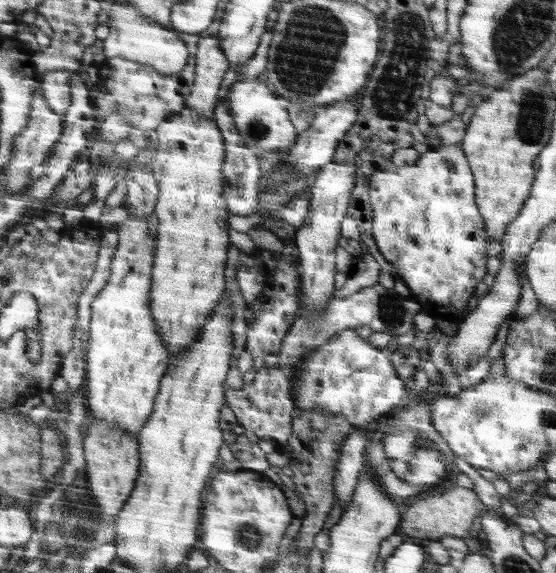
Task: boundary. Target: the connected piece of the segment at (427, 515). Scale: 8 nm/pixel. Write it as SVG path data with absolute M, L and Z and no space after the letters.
M456 486L449 490L436 489L433 492L422 493L415 504L406 504L398 533L405 539L421 543L439 540L440 537L447 536L465 538L469 535L469 529L471 529L474 519L481 519L481 516L485 515L487 511L485 499L481 499L481 495L477 495L477 491L470 490L469 487Z

